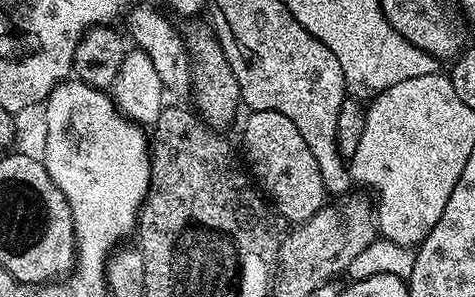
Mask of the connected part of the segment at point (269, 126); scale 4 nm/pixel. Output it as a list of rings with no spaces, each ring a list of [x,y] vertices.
[[[260,110],[251,112],[248,117],[246,128],[242,131],[242,147],[250,162],[249,174],[256,180],[273,210],[277,214],[279,211],[290,225],[307,223],[322,210],[327,198],[326,186],[322,183],[316,157],[312,157],[312,149],[308,149],[304,137],[300,137],[300,129],[284,114]]]

